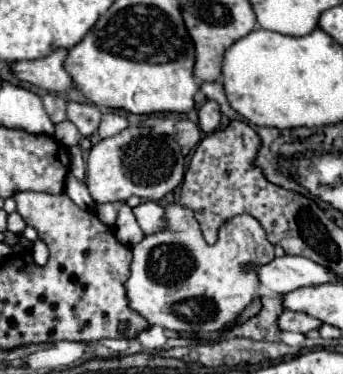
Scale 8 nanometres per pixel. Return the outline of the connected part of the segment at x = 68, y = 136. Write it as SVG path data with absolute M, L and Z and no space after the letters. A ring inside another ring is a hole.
M63 121L59 125L55 125L55 139L63 141L63 145L71 147L71 145L79 145L81 141L81 133L77 131L77 127L71 121Z

